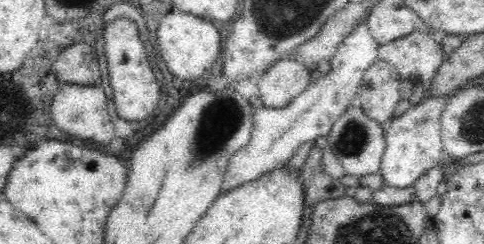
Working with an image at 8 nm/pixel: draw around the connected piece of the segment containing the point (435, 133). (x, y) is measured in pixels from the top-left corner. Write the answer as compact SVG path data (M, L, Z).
M426 95L420 103L412 105L402 115L393 117L388 122L384 137L386 145L379 169L384 185L395 188L410 187L428 169L432 169L432 165L436 167L447 158L441 138L440 115L450 96Z

